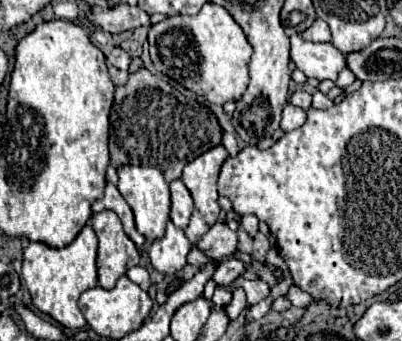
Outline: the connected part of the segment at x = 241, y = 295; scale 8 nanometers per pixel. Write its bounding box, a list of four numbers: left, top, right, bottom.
[226,288,246,320]

